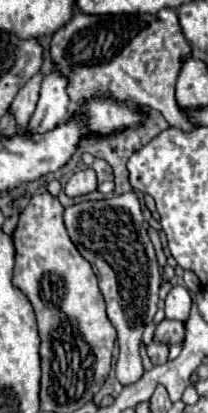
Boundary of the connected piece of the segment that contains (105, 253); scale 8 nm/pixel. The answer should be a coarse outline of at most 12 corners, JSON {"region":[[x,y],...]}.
{"region":[[135,192],[65,208],[117,330],[117,380],[143,376],[159,266]]}

